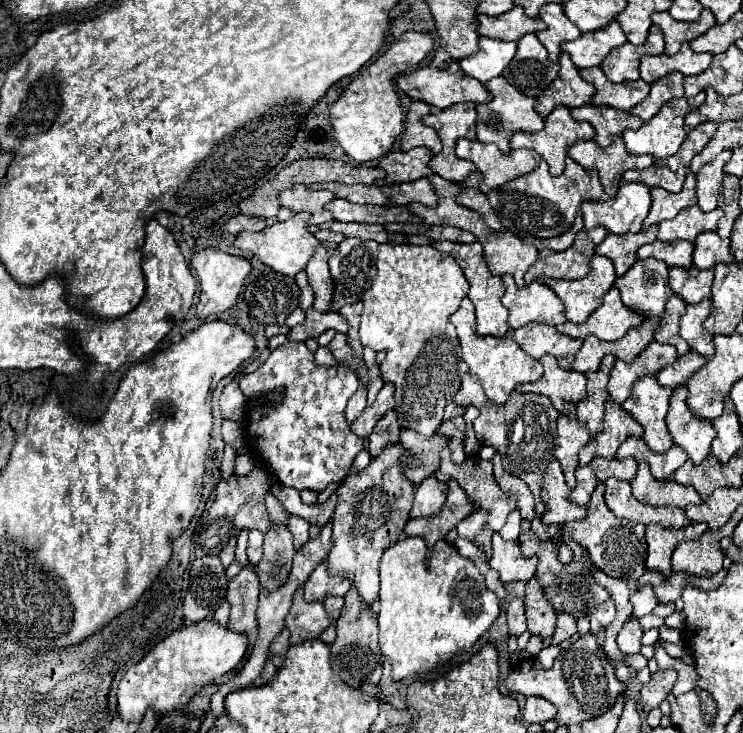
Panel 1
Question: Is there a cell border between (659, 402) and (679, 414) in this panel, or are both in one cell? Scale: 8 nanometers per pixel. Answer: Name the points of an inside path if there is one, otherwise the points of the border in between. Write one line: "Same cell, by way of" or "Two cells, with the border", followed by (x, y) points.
Two cells, with the border (673, 391), (673, 395), (671, 396), (670, 401), (670, 410), (666, 417), (666, 423), (669, 434), (673, 439), (674, 445)

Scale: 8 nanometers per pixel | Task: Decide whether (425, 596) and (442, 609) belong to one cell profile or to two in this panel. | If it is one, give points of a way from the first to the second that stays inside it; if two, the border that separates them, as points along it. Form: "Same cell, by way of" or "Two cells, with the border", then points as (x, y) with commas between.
Same cell, by way of (434, 603)

